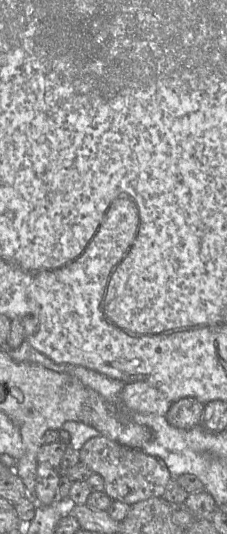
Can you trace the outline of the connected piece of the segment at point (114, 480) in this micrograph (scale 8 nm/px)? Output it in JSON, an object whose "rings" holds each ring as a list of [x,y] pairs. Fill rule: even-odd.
{"rings":[[[103,435],[89,439],[80,449],[80,461],[104,479],[104,492],[113,500],[132,506],[152,498],[162,497],[170,481],[170,473],[165,462],[142,452],[119,444]]]}

